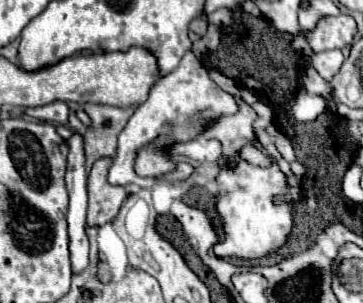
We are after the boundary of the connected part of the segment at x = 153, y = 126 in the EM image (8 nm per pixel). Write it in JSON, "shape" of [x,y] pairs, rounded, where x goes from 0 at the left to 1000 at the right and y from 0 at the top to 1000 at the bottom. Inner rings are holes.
{"shape":[[[515,172],[499,198],[499,211],[460,244],[460,257],[438,257],[410,310],[410,323],[377,356],[377,370],[355,389],[350,416],[333,429],[328,442],[328,488],[322,488],[322,515],[300,554],[300,607],[311,614],[388,614],[388,620],[410,620],[421,607],[421,594],[405,587],[383,587],[366,561],[366,535],[372,535],[372,508],[377,495],[388,495],[394,482],[416,475],[433,455],[433,436],[444,416],[477,403],[493,383],[537,383],[559,363],[587,363],[592,376],[647,376],[653,370],[653,343],[642,330],[636,310],[614,304],[570,244],[565,218],[537,191],[532,172]]]}

